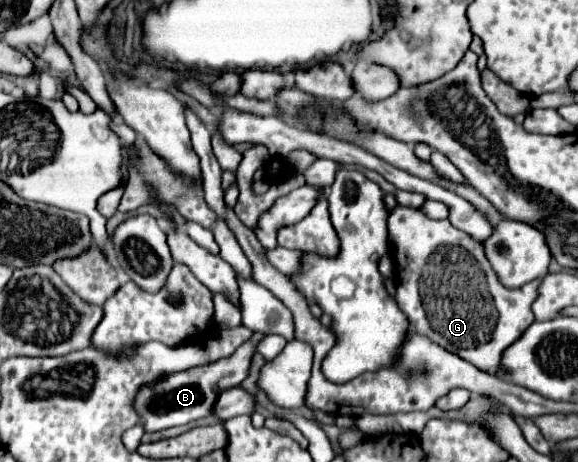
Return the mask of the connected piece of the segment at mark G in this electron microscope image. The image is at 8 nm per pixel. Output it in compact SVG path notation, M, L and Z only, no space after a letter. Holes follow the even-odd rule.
M395 207L389 215L389 239L393 243L393 263L395 263L395 279L397 279L397 303L401 311L407 315L409 323L415 327L419 335L425 335L433 343L443 349L459 355L461 359L473 363L481 371L495 373L501 361L503 349L507 349L513 341L521 337L521 333L533 323L531 303L537 297L537 283L527 283L519 289L501 287L497 275L493 273L489 261L485 259L483 245L473 241L463 231L455 229L447 219L433 221L425 217L419 209ZM427 305L439 305L441 311L427 311Z

